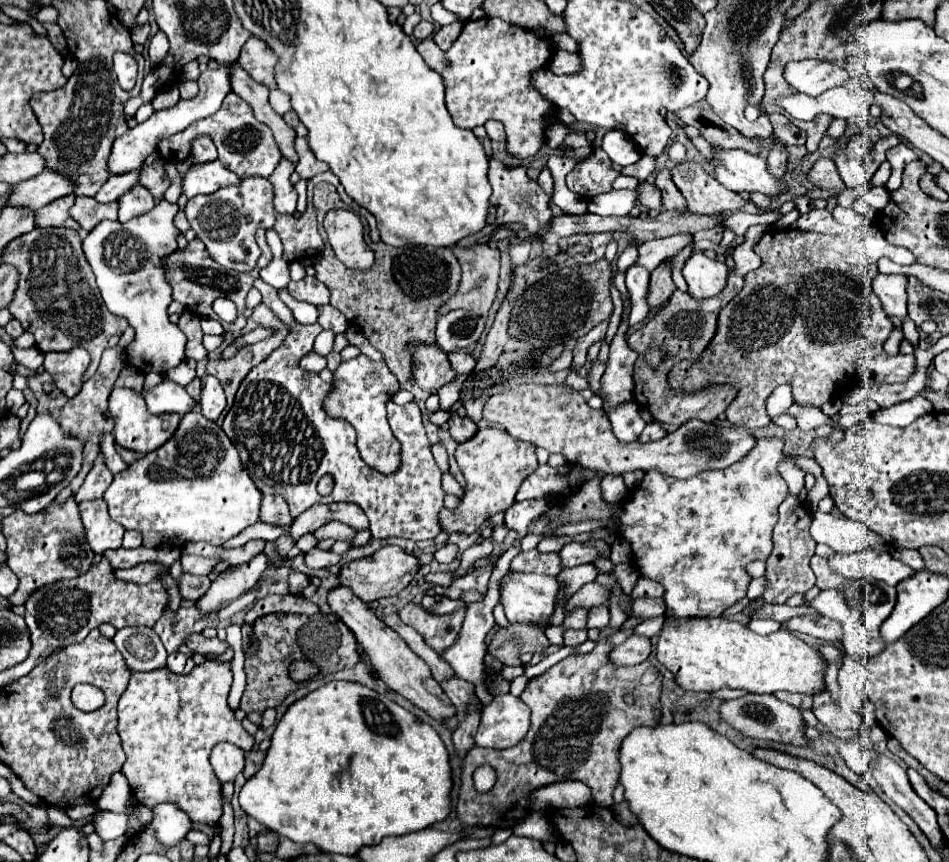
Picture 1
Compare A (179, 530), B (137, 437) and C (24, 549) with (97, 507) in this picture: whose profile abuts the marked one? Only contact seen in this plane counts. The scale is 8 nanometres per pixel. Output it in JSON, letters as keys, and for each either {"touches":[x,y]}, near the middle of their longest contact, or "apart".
{"A":{"touches":[111,516]},"B":"apart","C":{"touches":[84,529]}}

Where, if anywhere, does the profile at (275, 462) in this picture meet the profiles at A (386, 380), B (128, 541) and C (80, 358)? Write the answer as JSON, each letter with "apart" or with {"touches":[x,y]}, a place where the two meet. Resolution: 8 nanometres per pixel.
{"A":{"touches":[356,436]},"B":"apart","C":"apart"}

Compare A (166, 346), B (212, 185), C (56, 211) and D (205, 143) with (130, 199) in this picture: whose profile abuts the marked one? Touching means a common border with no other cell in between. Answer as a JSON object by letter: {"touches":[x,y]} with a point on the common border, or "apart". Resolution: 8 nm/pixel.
{"A":{"touches":[136,216]},"B":"apart","C":"apart","D":"apart"}

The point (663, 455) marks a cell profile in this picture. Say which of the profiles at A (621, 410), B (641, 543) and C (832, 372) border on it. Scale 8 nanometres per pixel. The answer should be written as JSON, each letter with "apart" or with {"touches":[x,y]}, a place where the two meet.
{"A":{"touches":[614,434]},"B":{"touches":[704,470]},"C":{"touches":[741,426]}}

